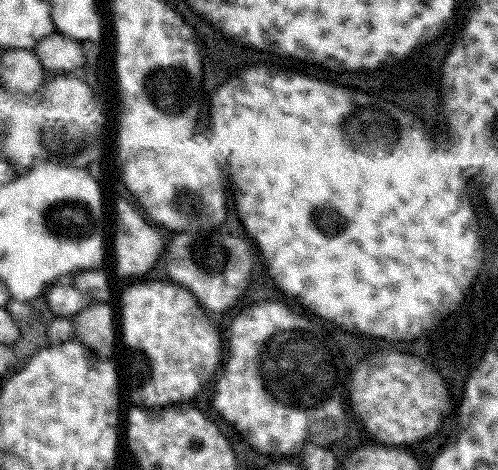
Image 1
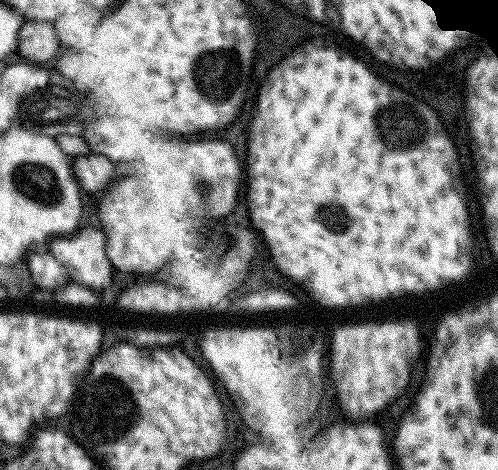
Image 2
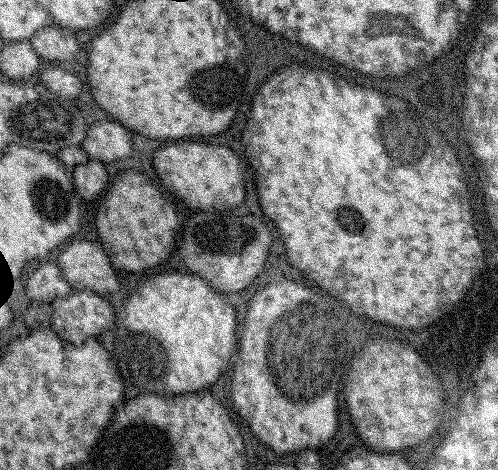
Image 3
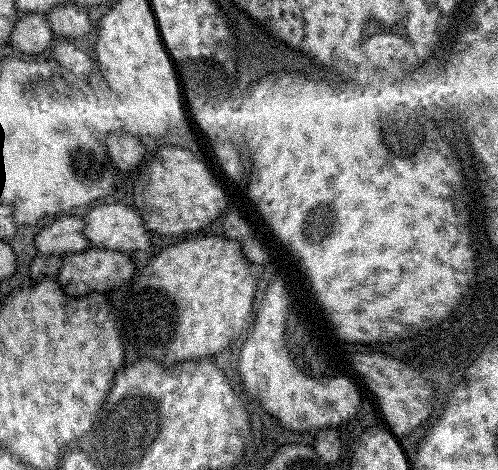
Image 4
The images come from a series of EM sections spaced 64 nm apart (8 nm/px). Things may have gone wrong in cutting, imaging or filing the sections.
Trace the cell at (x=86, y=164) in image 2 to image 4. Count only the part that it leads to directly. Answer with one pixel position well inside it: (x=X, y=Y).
(x=125, y=150)

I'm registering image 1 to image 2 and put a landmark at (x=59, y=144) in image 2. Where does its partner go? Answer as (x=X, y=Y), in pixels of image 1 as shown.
(x=91, y=175)

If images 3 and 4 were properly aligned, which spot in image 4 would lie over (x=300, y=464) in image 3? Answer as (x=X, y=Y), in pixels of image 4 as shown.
(x=319, y=440)

